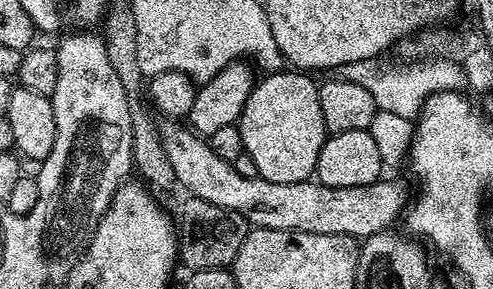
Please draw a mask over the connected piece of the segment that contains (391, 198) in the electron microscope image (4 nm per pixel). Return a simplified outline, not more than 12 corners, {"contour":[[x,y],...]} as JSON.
{"contour":[[166,122],[164,154],[190,196],[255,228],[369,238],[408,204],[368,186],[236,174],[209,139]]}

